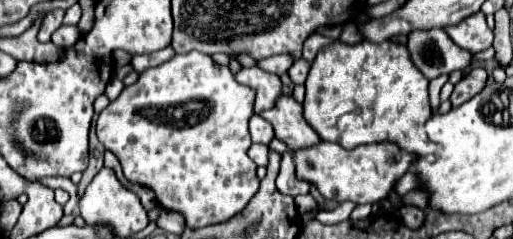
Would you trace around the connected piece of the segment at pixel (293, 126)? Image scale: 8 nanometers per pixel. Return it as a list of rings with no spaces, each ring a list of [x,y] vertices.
[[[281,95],[271,109],[259,113],[273,125],[275,137],[287,143],[289,149],[301,149],[321,141],[311,125],[307,125],[307,121],[301,117],[301,107],[303,105],[297,103],[293,95]]]

